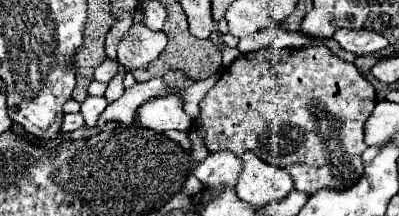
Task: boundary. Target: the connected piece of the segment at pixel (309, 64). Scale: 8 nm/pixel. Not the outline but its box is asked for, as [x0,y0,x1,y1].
[195,46,375,196]

